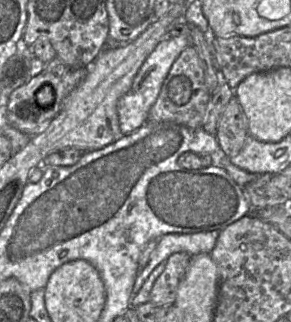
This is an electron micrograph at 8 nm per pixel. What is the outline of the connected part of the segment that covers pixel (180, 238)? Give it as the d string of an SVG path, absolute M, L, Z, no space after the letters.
M219 230L198 233L169 233L158 239L157 246L150 256L147 265L138 273L131 293L131 300L139 292L153 269L176 252L189 255L210 254L219 237Z

